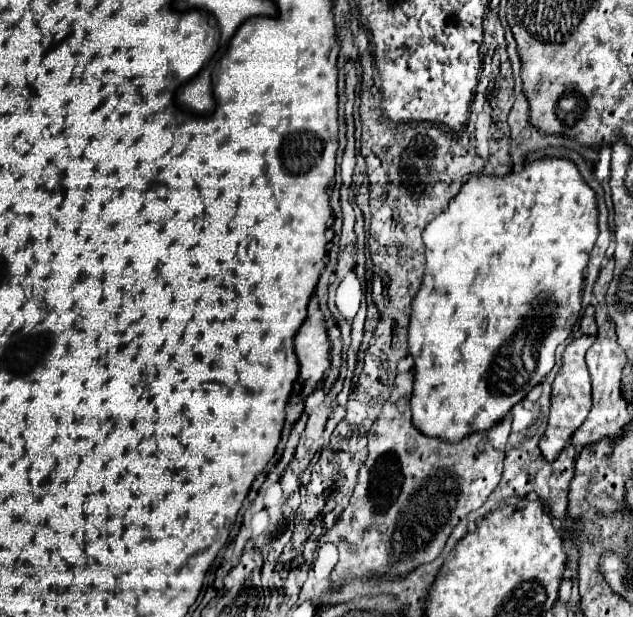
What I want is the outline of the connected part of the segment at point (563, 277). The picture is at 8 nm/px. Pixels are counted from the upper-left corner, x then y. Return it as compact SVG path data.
M538 159L528 165L524 165L518 173L508 173L504 179L494 177L470 177L460 193L448 203L448 207L434 217L424 233L424 255L426 255L426 267L424 277L418 293L412 299L412 313L410 313L410 327L408 327L408 353L414 357L414 391L410 397L410 411L412 421L418 431L422 431L426 437L446 439L450 443L458 443L458 439L464 439L466 435L472 435L474 431L488 431L494 427L494 423L502 421L508 411L520 403L526 393L542 383L542 379L552 371L554 367L554 351L556 347L570 335L574 323L580 317L580 299L582 299L582 281L584 281L584 269L588 263L588 255L596 243L598 227L596 227L596 195L594 191L584 183L580 177L576 165L568 159Z

